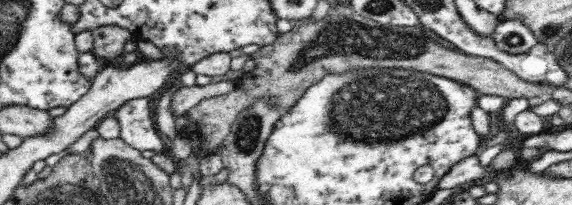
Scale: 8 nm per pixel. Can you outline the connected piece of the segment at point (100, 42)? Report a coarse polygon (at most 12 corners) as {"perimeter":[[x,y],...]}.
{"perimeter":[[116,24],[92,28],[98,57],[123,55],[130,30]]}

